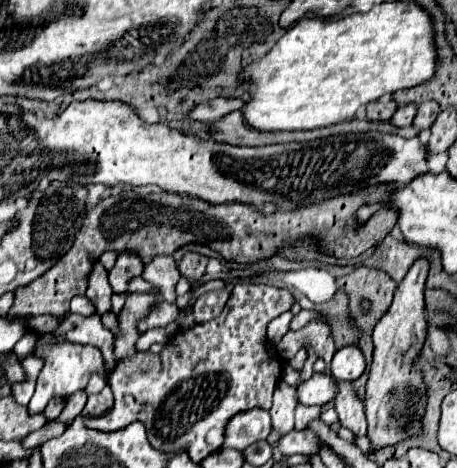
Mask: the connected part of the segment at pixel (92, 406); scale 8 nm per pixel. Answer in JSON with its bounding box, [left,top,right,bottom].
[81,374,115,418]

